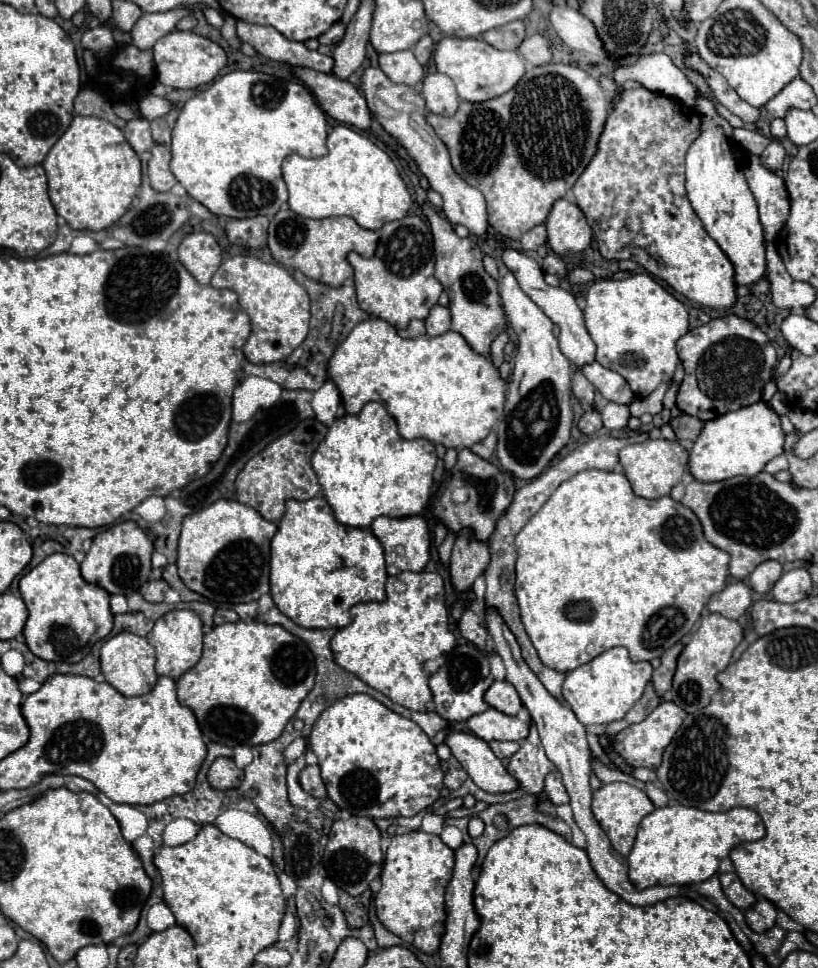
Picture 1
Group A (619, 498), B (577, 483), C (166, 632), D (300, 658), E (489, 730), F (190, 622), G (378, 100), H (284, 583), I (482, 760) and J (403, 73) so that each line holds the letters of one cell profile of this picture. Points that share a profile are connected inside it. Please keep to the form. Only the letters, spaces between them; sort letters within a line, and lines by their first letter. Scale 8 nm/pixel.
A B
C F
D
E
G
H
I
J

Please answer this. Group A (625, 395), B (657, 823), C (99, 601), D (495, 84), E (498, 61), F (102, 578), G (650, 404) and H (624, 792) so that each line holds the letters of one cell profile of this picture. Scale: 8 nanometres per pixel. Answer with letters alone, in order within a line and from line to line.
A
B
C
D E
F
G
H

